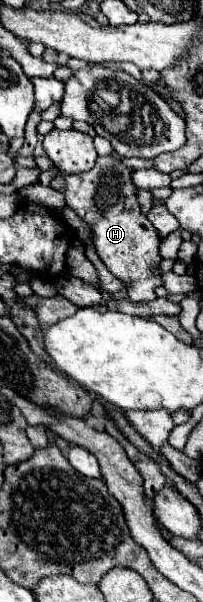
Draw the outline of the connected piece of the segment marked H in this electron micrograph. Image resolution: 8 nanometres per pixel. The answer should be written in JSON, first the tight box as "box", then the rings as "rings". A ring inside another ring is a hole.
{"box":[65,154,163,302],"rings":[[[117,154],[97,158],[97,164],[93,170],[89,170],[85,174],[77,174],[77,176],[75,174],[65,176],[65,202],[91,228],[97,256],[103,260],[103,264],[107,266],[107,270],[111,274],[115,274],[121,282],[127,284],[129,299],[133,302],[149,302],[153,298],[157,298],[155,288],[163,286],[163,278],[157,272],[157,266],[161,262],[161,256],[159,256],[161,238],[157,236],[155,226],[141,214],[141,208],[139,208],[137,196],[135,196],[135,186],[131,182],[131,170],[123,166],[121,158]]]}

